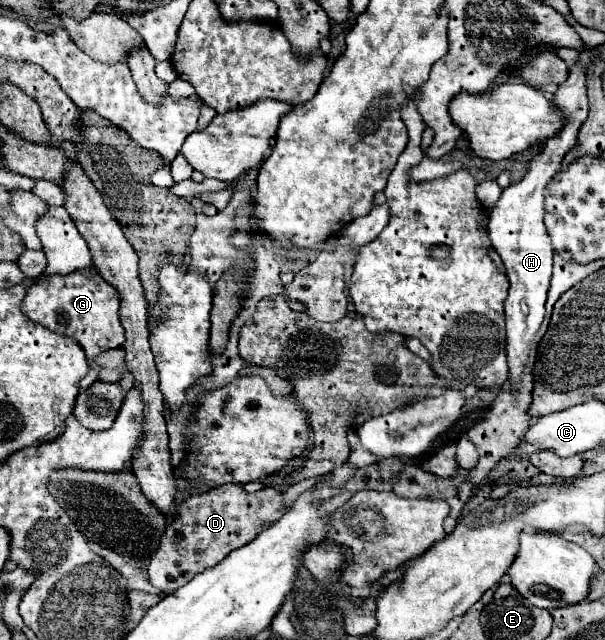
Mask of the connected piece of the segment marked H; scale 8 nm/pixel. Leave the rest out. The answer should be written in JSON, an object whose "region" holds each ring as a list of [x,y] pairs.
{"region":[[[576,62],[570,68],[568,80],[552,96],[556,108],[560,108],[564,116],[568,116],[568,124],[564,124],[564,132],[540,144],[540,152],[530,160],[526,176],[518,184],[510,184],[508,188],[502,190],[500,200],[494,204],[488,222],[488,236],[492,240],[494,250],[500,254],[504,262],[506,276],[510,278],[510,292],[504,308],[506,308],[506,340],[508,340],[506,352],[508,352],[510,380],[514,384],[520,382],[528,356],[528,346],[532,342],[532,336],[538,332],[542,324],[546,292],[552,276],[554,250],[544,226],[544,188],[548,180],[560,170],[564,156],[576,146],[578,130],[588,116],[588,98],[586,98],[584,82],[586,82],[586,70]]]}

